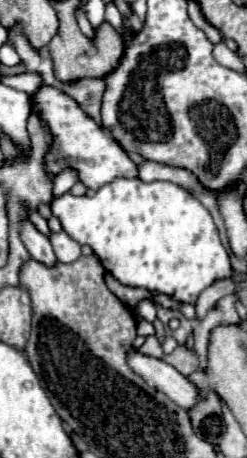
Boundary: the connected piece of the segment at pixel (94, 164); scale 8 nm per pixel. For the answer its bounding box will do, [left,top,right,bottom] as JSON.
[30,85,138,191]

